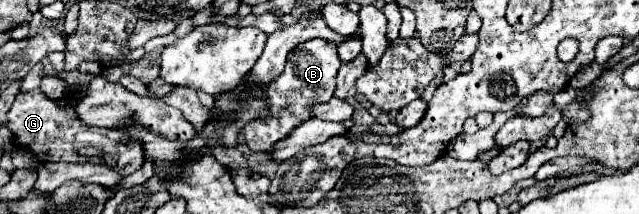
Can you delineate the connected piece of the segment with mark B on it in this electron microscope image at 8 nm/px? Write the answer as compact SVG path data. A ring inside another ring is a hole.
M308 40L296 46L288 54L288 62L280 80L272 82L266 90L268 114L260 120L252 120L242 128L244 140L252 152L272 152L274 144L284 140L296 126L312 118L312 106L328 102L334 96L336 72L340 68L340 58L336 44L326 44L326 40Z

